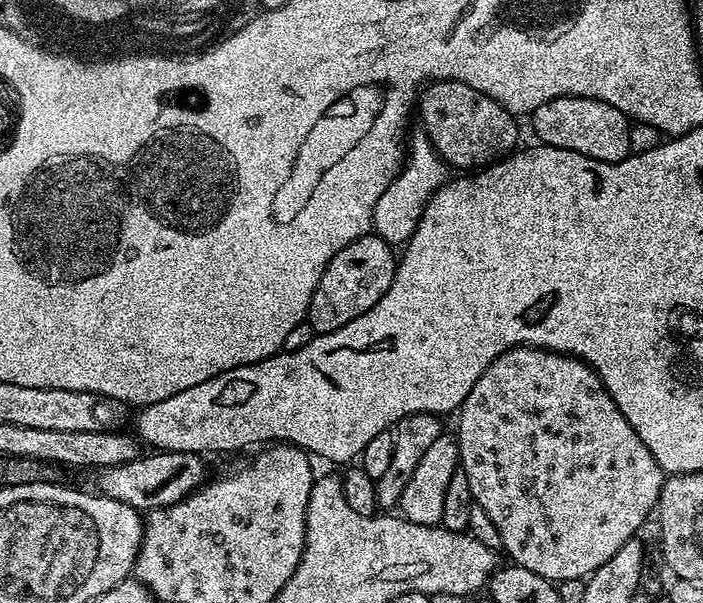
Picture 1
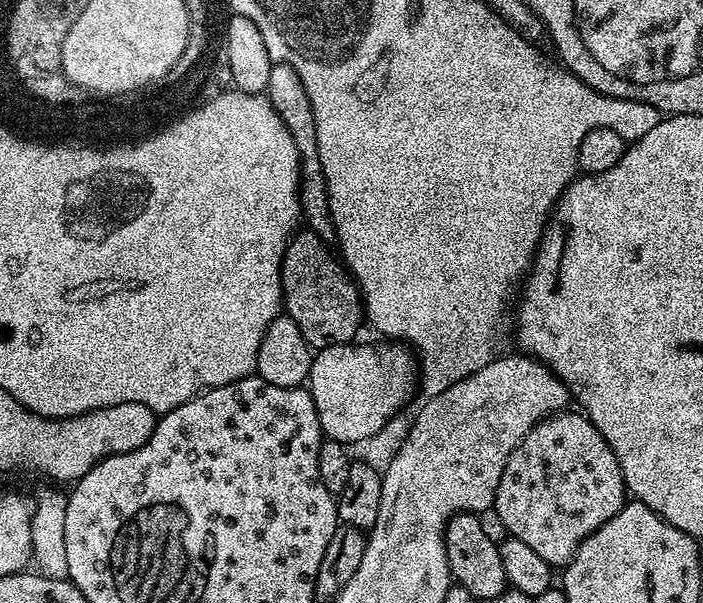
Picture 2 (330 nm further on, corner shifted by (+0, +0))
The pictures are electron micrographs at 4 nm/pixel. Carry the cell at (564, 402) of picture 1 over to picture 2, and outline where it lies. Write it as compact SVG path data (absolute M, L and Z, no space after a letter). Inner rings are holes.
M565 410L541 420L526 438L522 438L514 454L510 454L506 470L502 470L502 482L498 482L494 511L505 523L508 536L526 542L526 546L546 558L548 564L566 566L574 558L580 543L594 534L594 530L610 522L625 502L624 479L618 458L614 458L614 450L610 450L606 438L602 438L587 416L576 410Z

